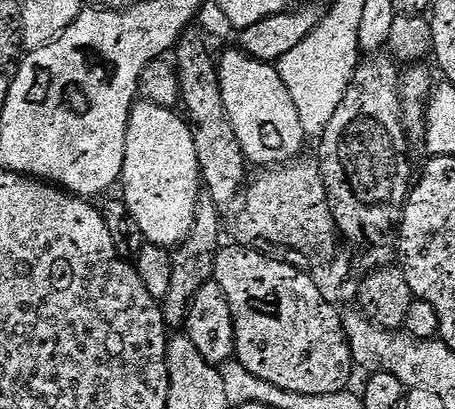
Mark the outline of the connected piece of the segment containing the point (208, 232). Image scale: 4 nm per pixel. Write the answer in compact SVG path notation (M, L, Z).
M201 190L198 203L195 204L194 225L191 227L190 235L171 252L173 272L169 290L161 301L164 325L170 331L178 331L187 326L188 313L194 296L215 276L217 255L222 248L220 213L220 206L214 203L213 197L207 190Z

